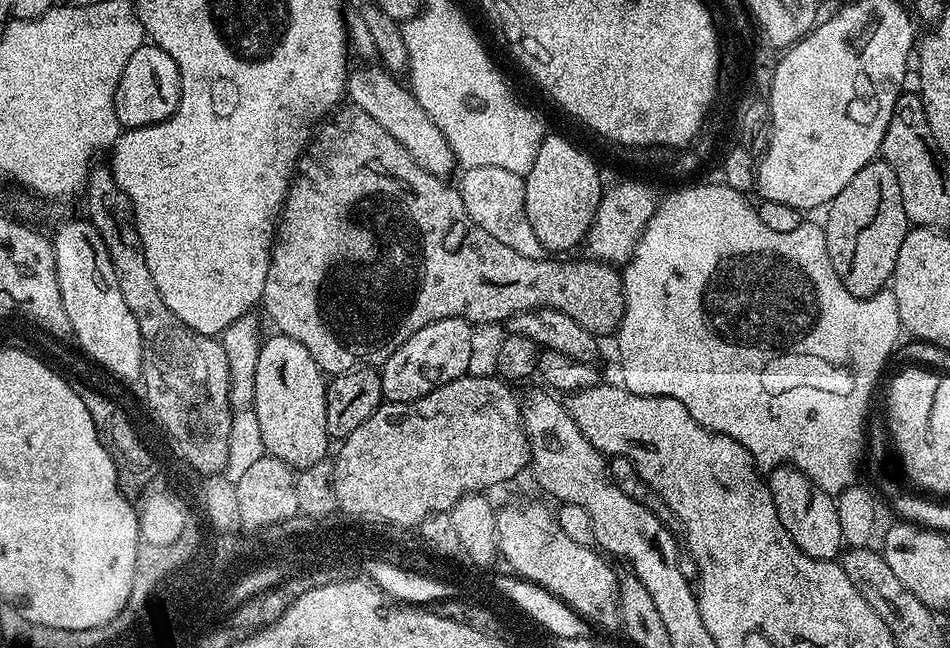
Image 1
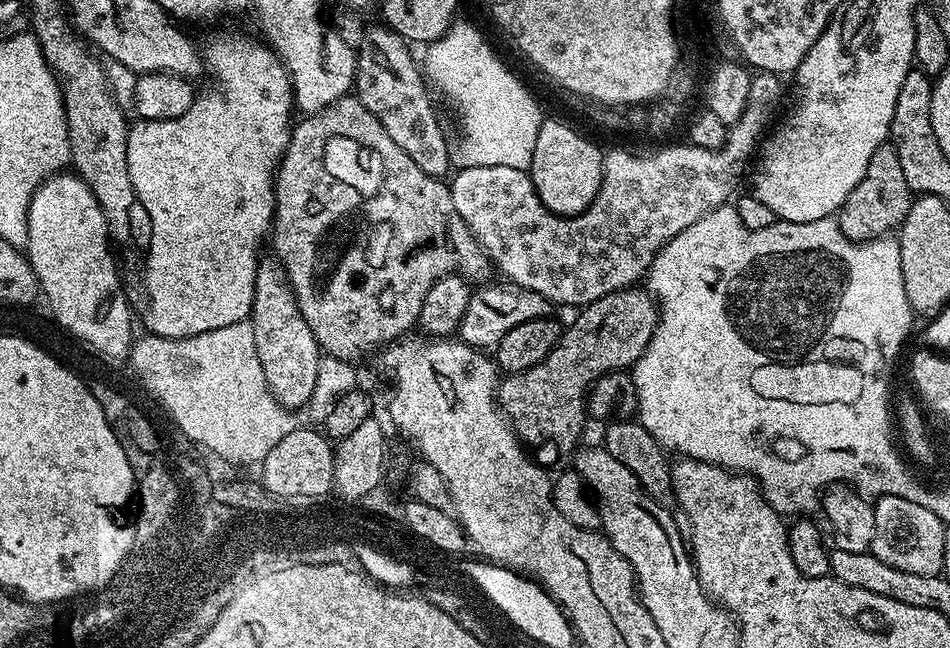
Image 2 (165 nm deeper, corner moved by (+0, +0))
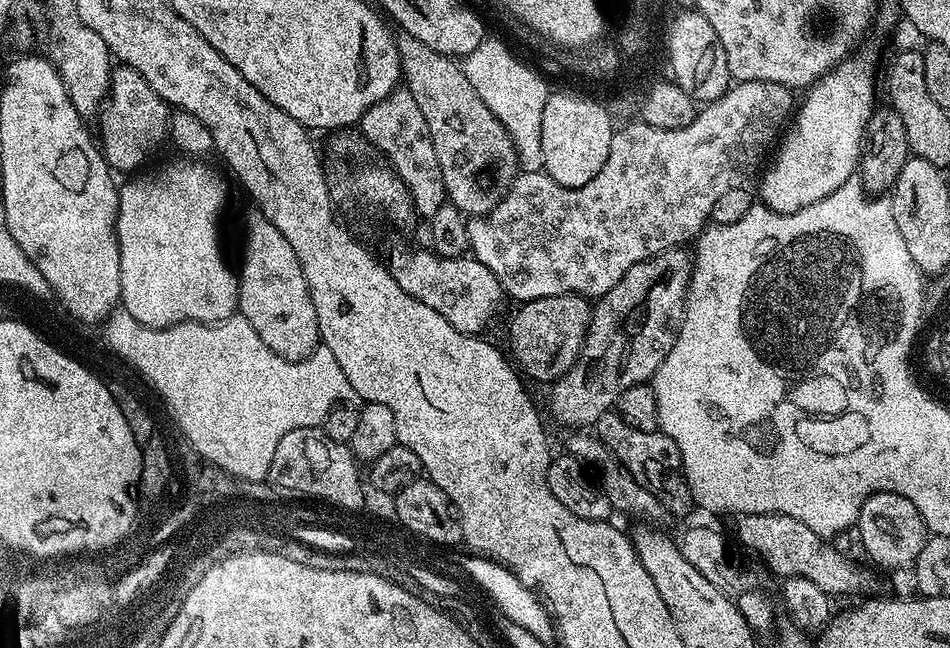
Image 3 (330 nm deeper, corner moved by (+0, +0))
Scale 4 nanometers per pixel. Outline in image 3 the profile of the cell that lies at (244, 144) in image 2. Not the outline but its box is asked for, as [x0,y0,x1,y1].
[116,158,240,326]

